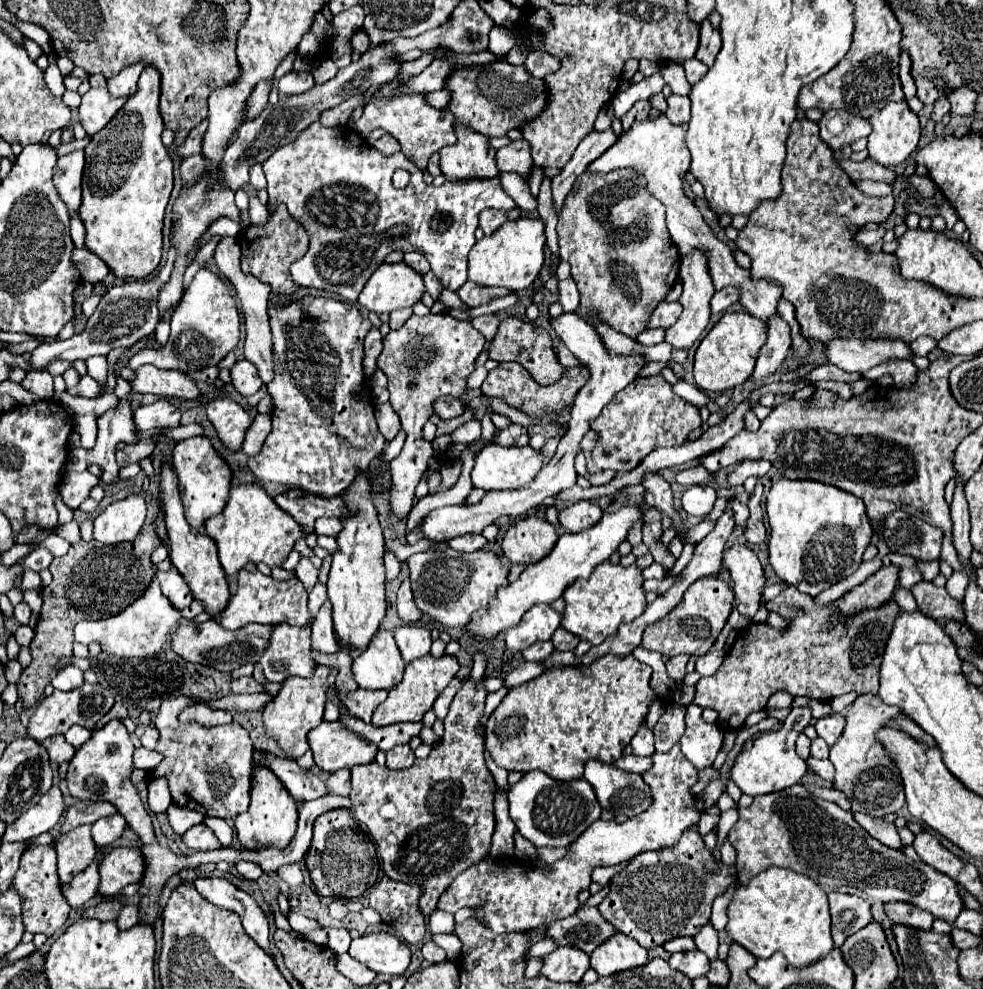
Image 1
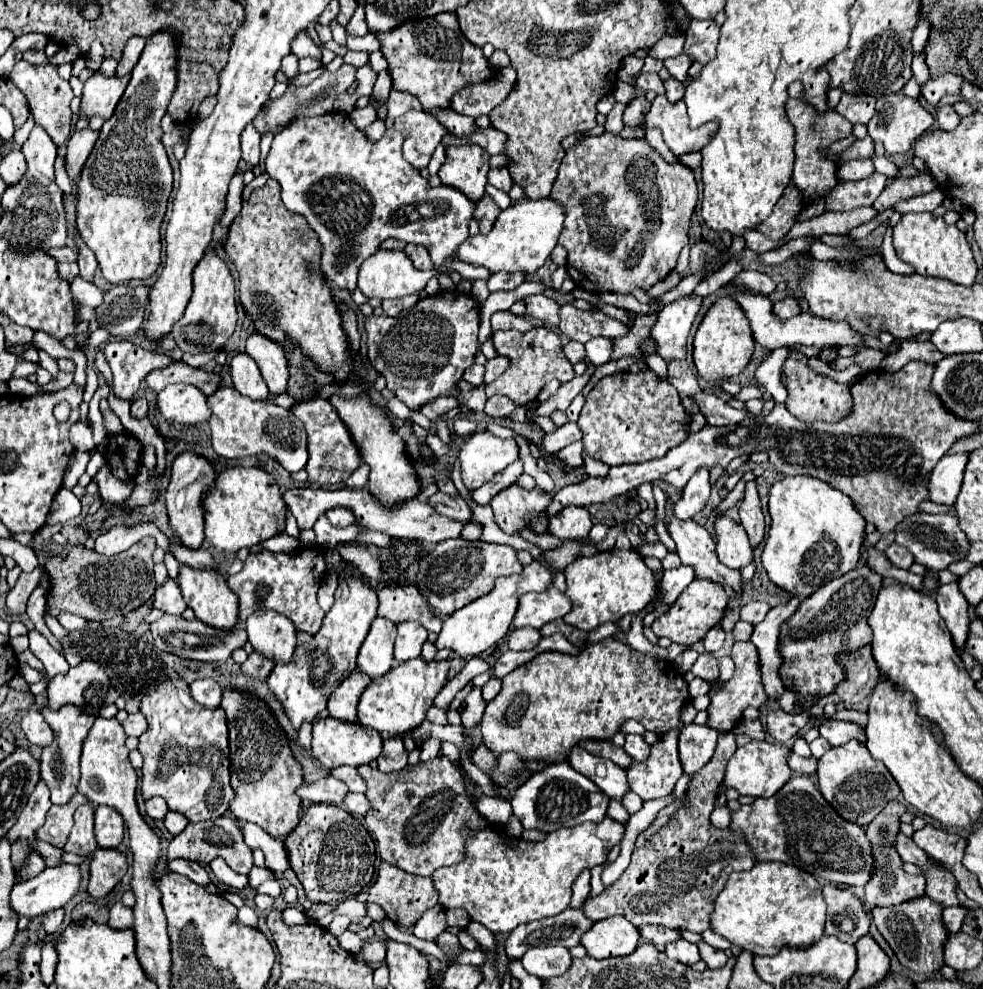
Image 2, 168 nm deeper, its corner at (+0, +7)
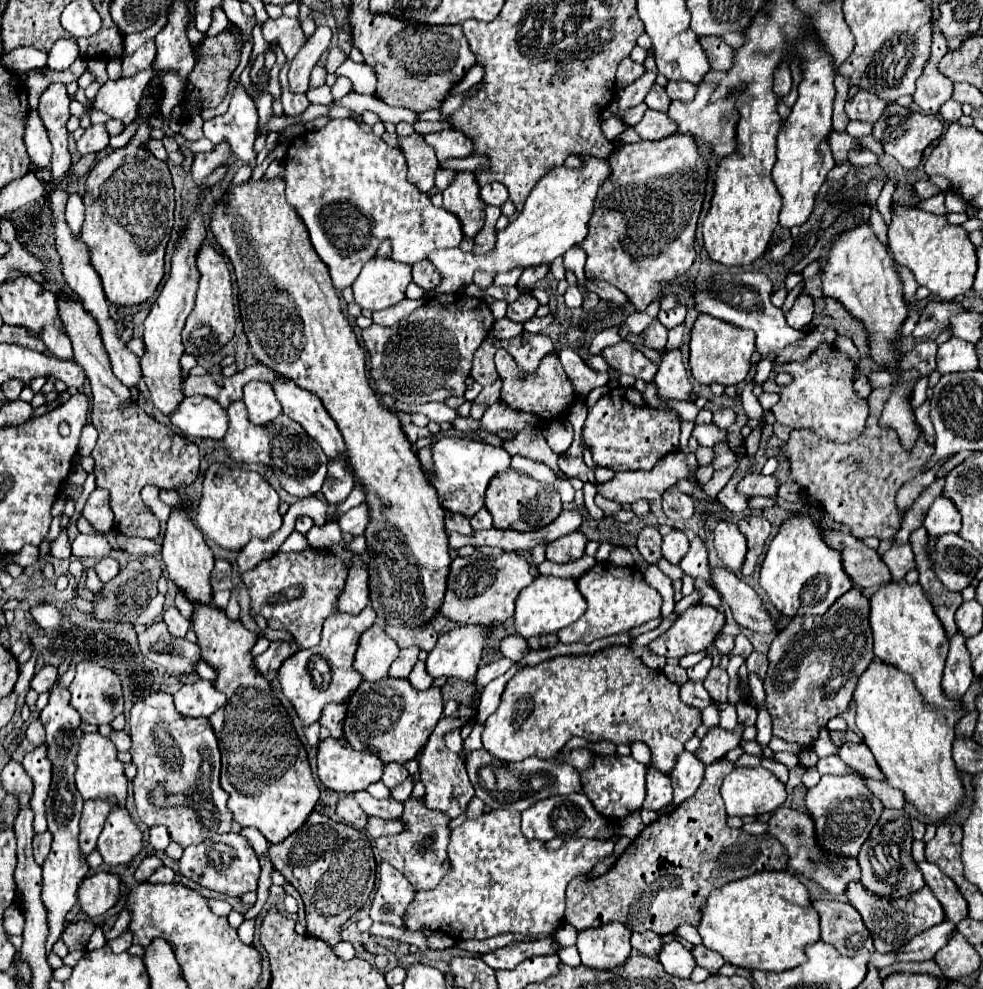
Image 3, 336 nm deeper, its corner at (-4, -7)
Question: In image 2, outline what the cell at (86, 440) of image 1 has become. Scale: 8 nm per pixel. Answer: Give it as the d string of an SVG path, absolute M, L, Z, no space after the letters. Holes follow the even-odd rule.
M74 452L74 458L70 458L70 466L66 468L66 478L64 478L66 486L70 488L76 486L78 478L86 472L86 464L90 462L90 456L92 452Z

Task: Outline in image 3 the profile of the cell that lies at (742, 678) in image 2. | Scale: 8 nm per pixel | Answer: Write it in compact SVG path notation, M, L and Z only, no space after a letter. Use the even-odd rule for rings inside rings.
M714 726L702 738L702 744L694 752L694 756L704 764L712 764L712 762L724 758L732 748L736 748L740 744L740 738L742 738L742 726L738 726L736 732L726 732L724 728Z

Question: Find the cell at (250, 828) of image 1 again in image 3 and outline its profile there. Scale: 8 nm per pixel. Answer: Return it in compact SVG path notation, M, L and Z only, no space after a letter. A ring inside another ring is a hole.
M214 606L196 608L194 618L192 618L192 630L198 636L202 660L216 670L214 688L226 694L226 704L210 716L210 724L214 728L218 748L222 754L220 786L230 796L228 808L240 826L254 826L266 836L268 842L278 844L306 822L306 818L310 816L310 812L314 810L320 798L320 790L312 778L306 750L302 742L298 740L298 734L294 732L294 726L292 726L292 720L286 708L272 694L270 682L254 668L254 656L250 654L250 650L256 644L258 636L246 630L242 622L232 622L222 610Z

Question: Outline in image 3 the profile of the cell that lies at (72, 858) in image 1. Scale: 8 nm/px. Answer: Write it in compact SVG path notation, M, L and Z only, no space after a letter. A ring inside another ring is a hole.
M114 798L110 800L86 800L84 812L80 820L80 850L84 856L88 856L96 848L96 840L104 828L106 816L110 808L114 806Z

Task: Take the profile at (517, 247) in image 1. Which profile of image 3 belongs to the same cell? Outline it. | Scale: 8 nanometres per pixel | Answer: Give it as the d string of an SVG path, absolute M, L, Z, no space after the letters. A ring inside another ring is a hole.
M582 156L582 164L578 168L570 168L564 164L554 166L546 176L536 182L536 186L526 198L520 216L510 222L506 230L498 232L494 252L488 252L486 256L474 256L472 252L462 252L460 248L430 252L426 258L430 258L430 262L442 272L442 284L432 290L424 290L411 282L406 290L406 298L420 299L427 293L439 296L442 292L456 292L460 284L472 282L472 274L476 270L500 274L512 268L530 268L542 262L552 262L556 256L562 256L566 250L574 248L586 238L596 194L600 186L610 178L610 172L610 164L594 156Z

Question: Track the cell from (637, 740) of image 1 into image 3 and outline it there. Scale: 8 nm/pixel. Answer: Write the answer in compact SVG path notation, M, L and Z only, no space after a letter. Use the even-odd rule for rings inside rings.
M596 756L592 766L586 772L580 772L582 794L592 802L598 814L608 818L610 822L618 822L632 814L634 810L642 808L644 802L644 780L646 780L646 766L636 762L632 756Z

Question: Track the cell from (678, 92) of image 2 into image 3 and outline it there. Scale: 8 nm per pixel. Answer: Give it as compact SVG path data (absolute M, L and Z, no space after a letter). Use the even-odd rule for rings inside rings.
M668 82L666 92L672 100L682 100L682 102L690 102L696 94L696 86L690 82Z

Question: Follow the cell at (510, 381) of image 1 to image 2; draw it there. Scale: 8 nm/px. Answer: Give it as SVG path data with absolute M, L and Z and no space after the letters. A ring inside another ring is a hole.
M496 356L492 360L486 362L486 374L484 374L484 384L490 384L492 380L496 380L498 376L502 376L506 372L506 368L510 366L510 360L508 358L502 358L502 356Z

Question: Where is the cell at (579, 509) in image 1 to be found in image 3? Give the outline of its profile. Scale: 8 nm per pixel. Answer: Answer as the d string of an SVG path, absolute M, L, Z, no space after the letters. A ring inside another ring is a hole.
M570 532L570 536L562 536L562 540L554 540L546 548L546 560L564 564L578 560L584 556L584 546L586 546L586 536L582 532Z

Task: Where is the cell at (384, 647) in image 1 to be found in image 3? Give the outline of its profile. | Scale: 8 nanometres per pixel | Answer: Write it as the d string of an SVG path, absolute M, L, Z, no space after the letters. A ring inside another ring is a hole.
M374 624L364 630L358 640L358 650L354 656L354 668L364 680L382 680L388 676L392 660L398 656L398 644L384 632L382 626Z

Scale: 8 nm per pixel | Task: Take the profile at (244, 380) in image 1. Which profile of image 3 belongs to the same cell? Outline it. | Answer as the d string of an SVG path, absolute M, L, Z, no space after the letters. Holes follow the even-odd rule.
M248 382L244 388L244 404L250 420L258 426L270 424L282 412L274 388L266 382Z

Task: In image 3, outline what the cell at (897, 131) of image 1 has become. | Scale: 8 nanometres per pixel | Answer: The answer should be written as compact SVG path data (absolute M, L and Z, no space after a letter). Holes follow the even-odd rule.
M888 104L884 114L874 124L874 138L884 146L884 152L894 156L906 170L912 170L920 164L922 152L928 144L932 144L936 138L942 136L942 120L938 116L928 116L920 112L912 112L910 108L902 108L898 104Z

